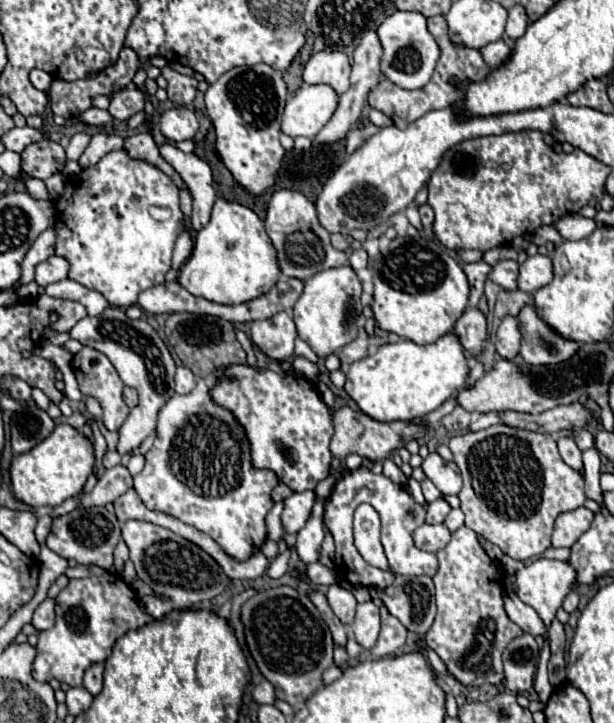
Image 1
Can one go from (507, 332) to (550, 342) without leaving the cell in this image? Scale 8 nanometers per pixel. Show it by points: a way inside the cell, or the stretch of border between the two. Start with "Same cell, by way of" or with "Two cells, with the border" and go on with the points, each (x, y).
Two cells, with the border (517, 316), (518, 327), (521, 333), (521, 349), (519, 350), (519, 356)

